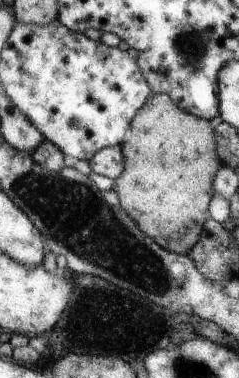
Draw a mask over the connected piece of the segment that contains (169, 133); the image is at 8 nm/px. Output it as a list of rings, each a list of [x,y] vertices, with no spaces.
[[[154,94],[154,99],[150,99],[150,103],[146,103],[146,107],[142,107],[138,111],[138,119],[134,119],[134,135],[130,136],[130,139],[122,145],[122,150],[125,155],[125,169],[120,178],[114,180],[113,190],[117,191],[117,195],[121,199],[122,205],[124,205],[126,211],[130,211],[130,216],[137,221],[138,227],[150,236],[150,239],[154,239],[168,251],[174,253],[188,254],[197,242],[200,241],[201,234],[204,231],[205,222],[210,218],[209,203],[212,197],[214,197],[213,180],[217,171],[223,166],[223,162],[218,157],[216,135],[214,135],[214,125],[212,120],[200,119],[200,117],[190,115],[184,108],[181,108],[178,103],[170,99],[168,95]]]

